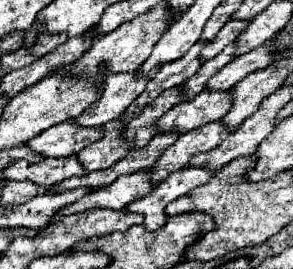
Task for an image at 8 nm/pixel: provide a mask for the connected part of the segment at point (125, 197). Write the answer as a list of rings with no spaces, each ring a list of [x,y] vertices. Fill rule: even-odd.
[[[152,169],[124,175],[124,177],[116,179],[112,185],[92,191],[92,193],[84,195],[80,201],[64,207],[58,215],[72,215],[72,213],[88,211],[88,209],[98,209],[98,207],[120,211],[128,203],[132,203],[132,201],[144,197],[148,191],[152,191],[154,183],[152,183],[150,175],[152,175]]]

